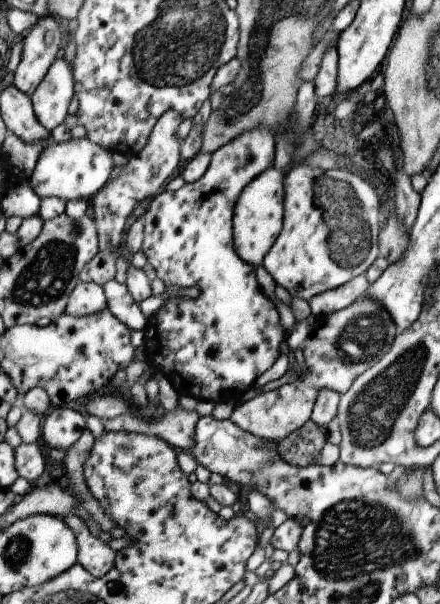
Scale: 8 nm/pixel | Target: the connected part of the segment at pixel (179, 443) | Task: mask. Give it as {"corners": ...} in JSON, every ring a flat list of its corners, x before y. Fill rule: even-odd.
{"corners":[[181,406,166,412,158,420,137,418,123,414,103,422,104,431,124,431,157,437,176,451,191,451,193,448,193,430,198,415,195,411,186,411]]}

